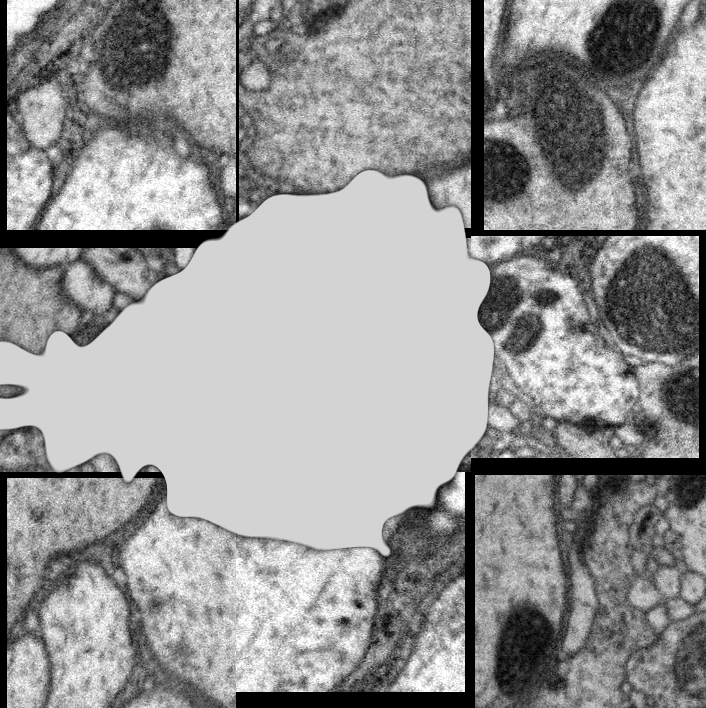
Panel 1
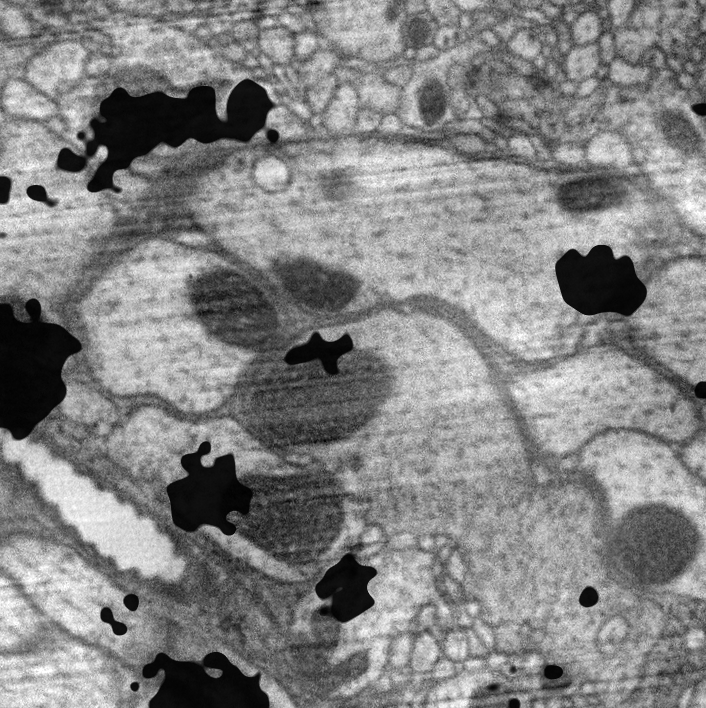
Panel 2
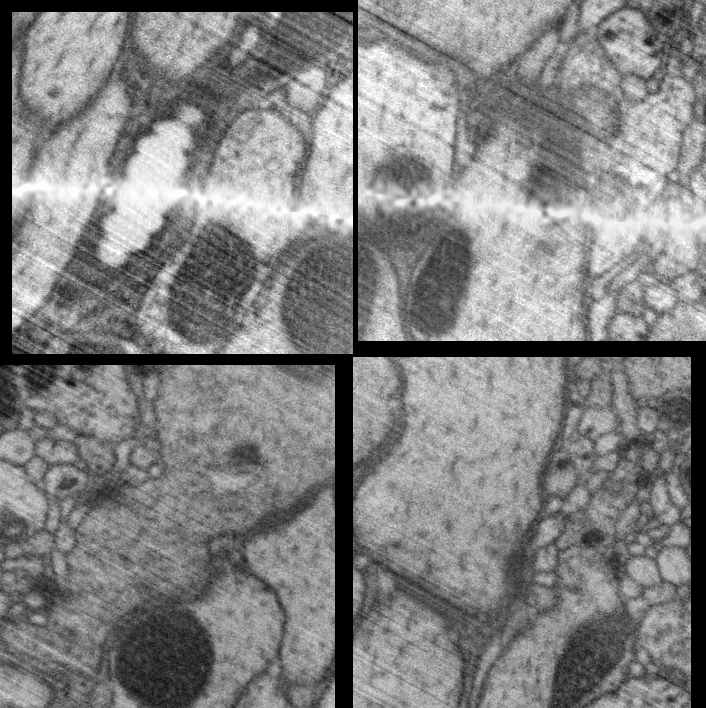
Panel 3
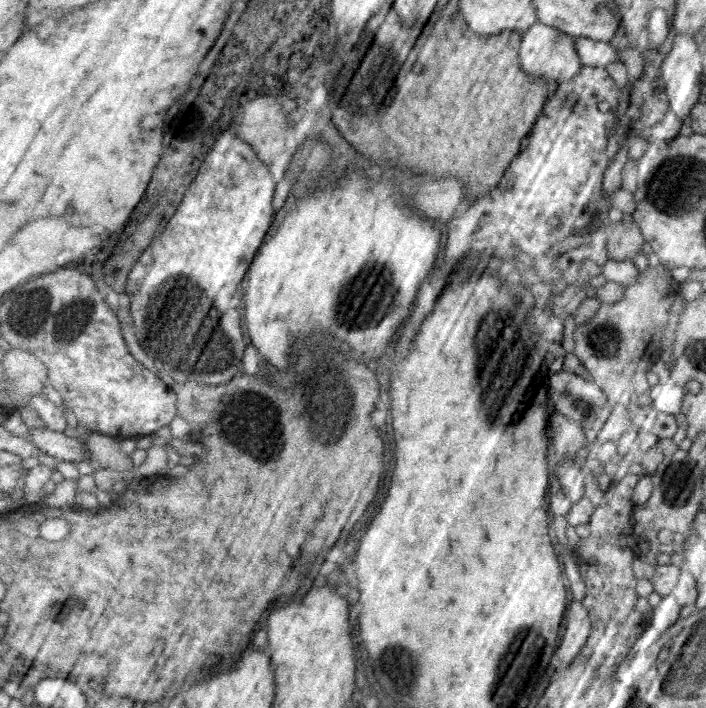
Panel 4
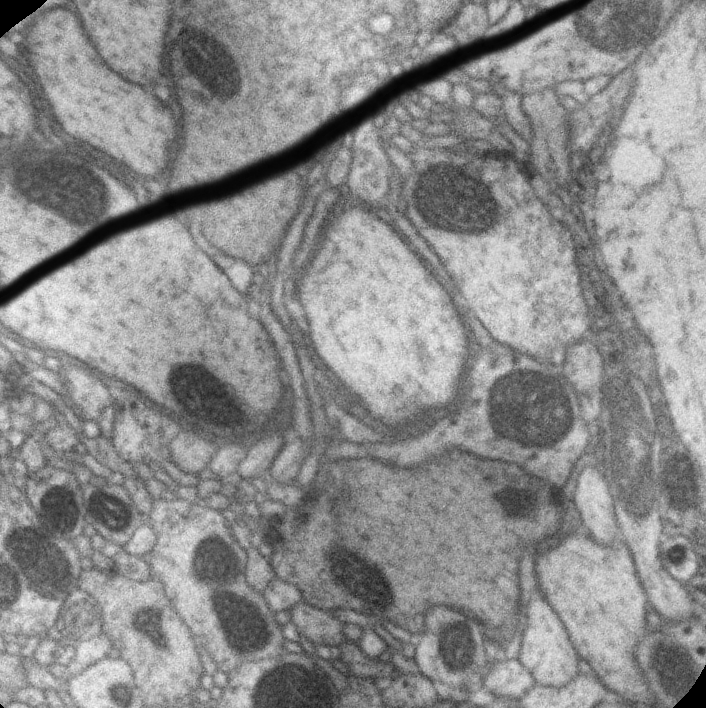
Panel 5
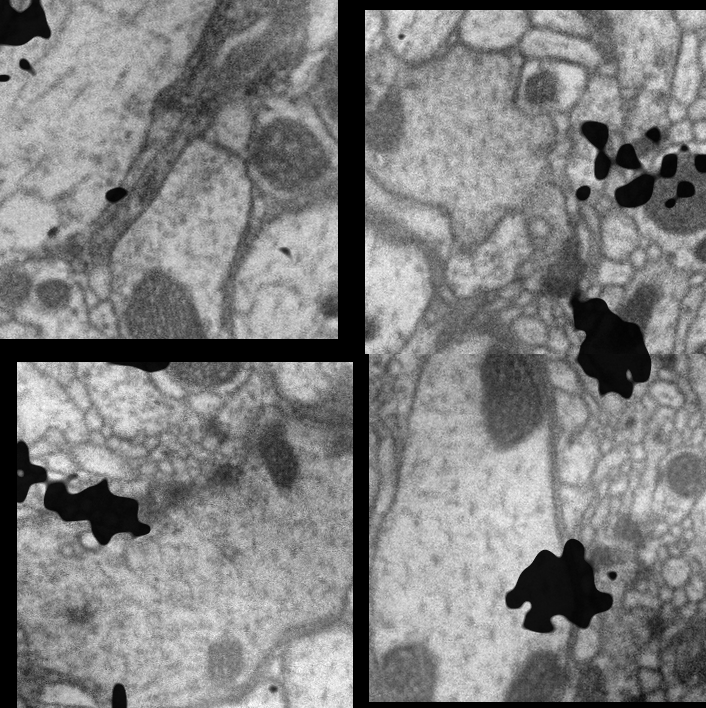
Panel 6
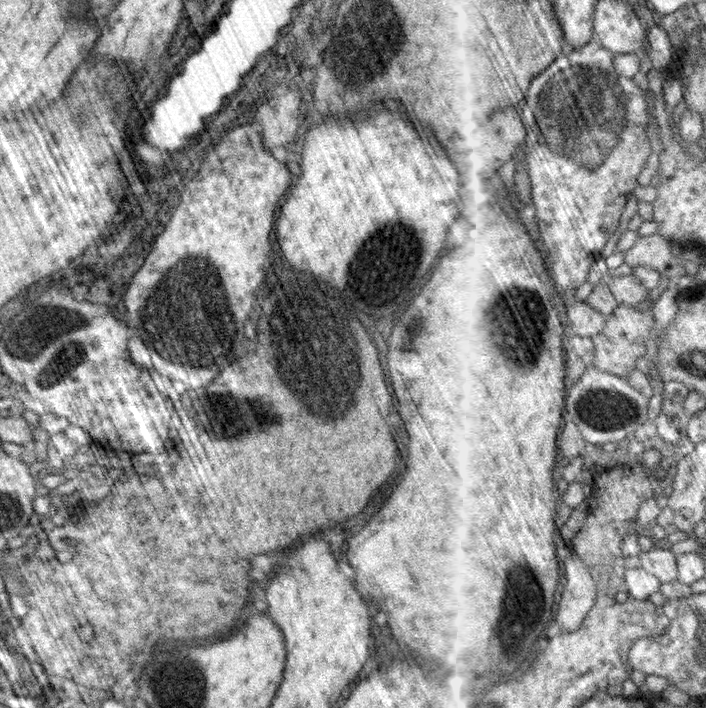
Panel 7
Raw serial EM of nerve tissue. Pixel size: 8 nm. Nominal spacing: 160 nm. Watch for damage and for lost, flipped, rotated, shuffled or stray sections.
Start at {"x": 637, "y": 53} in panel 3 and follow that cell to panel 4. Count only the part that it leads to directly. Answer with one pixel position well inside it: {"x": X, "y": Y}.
{"x": 575, "y": 14}

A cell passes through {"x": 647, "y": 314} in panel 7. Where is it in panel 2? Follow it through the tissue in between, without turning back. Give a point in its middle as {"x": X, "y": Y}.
{"x": 374, "y": 93}

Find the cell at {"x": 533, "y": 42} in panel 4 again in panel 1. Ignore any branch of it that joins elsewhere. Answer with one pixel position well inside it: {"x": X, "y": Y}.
{"x": 80, "y": 285}

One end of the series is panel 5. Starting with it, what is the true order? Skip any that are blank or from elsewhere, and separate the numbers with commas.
5, 6, 4, 1, 7, 2, 3

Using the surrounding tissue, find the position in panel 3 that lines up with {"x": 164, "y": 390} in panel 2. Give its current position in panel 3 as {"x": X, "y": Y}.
{"x": 314, "y": 180}

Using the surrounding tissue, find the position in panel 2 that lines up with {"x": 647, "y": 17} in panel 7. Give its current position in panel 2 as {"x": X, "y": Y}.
{"x": 39, "y": 46}

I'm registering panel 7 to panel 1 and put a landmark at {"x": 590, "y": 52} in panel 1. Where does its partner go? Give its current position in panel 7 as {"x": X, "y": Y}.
{"x": 342, "y": 304}

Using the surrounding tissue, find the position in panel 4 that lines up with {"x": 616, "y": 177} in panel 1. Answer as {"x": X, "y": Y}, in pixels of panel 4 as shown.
{"x": 368, "y": 419}

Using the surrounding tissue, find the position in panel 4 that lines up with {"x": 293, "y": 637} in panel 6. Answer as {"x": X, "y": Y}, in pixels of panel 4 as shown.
{"x": 276, "y": 630}

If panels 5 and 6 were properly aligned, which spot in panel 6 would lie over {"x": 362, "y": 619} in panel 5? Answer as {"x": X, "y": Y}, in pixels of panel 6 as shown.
{"x": 571, "y": 188}

